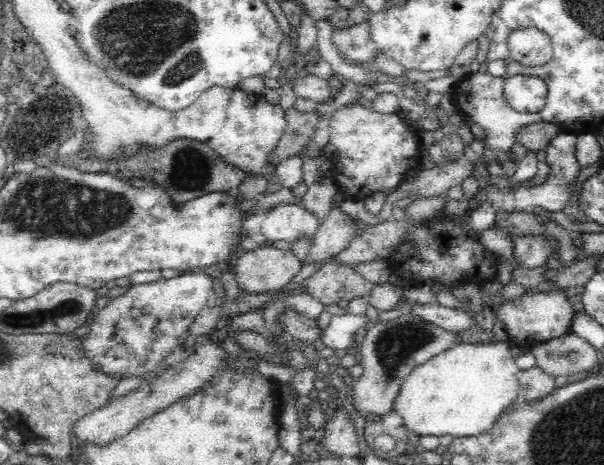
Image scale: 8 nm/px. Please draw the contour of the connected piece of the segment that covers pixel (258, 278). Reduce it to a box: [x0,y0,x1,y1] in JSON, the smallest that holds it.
[230,243,302,294]

